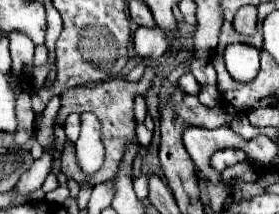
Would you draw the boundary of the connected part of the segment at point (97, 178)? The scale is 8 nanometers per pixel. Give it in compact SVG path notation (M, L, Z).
M147 67L145 75L141 81L137 83L129 83L125 79L111 79L111 81L105 81L101 85L95 85L95 87L75 87L75 89L67 89L63 95L61 95L61 109L55 117L55 123L59 127L65 127L65 119L69 113L73 111L89 111L89 113L95 113L97 119L101 121L101 141L105 145L105 163L101 165L101 169L97 173L88 176L78 165L77 153L75 153L75 145L71 141L65 141L65 147L61 151L61 171L67 176L75 179L78 183L89 181L93 185L113 179L118 172L119 159L123 157L123 151L125 151L125 145L135 139L135 117L133 117L133 99L135 95L145 95L147 87L151 85L153 81L153 75L155 71L151 67Z

